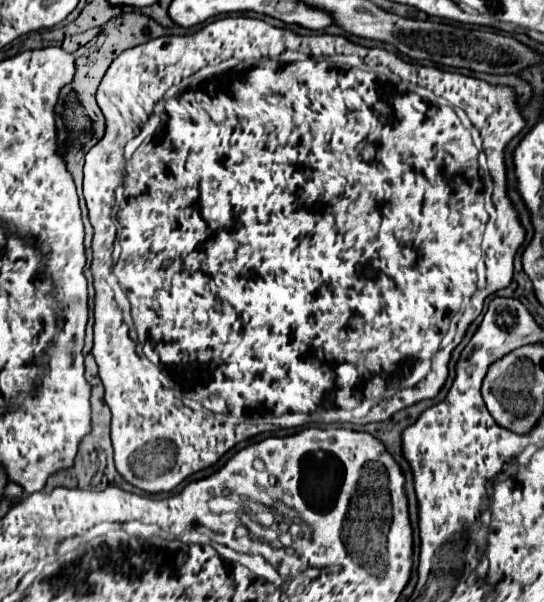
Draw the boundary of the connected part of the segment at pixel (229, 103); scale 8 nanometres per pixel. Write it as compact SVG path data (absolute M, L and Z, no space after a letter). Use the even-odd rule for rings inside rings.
M225 16L225 18L219 18L219 20L213 20L213 22L209 22L209 24L207 24L207 26L203 26L203 28L201 28L201 30L197 30L197 32L195 32L195 34L187 34L187 36L161 36L161 38L155 38L155 40L151 40L151 42L147 42L147 44L141 44L141 46L135 46L135 48L129 48L129 50L125 50L125 52L123 52L123 54L119 54L119 56L117 56L117 58L115 58L115 60L113 60L113 64L111 64L111 66L109 66L109 70L107 70L107 74L105 74L105 76L103 76L103 80L101 80L101 84L99 84L99 90L97 90L97 104L99 104L99 108L101 108L101 112L103 112L103 116L105 116L105 120L107 120L107 128L105 128L105 136L103 136L103 138L101 138L101 140L99 140L99 142L97 142L97 144L95 144L95 146L93 146L93 148L91 148L91 150L89 150L89 152L87 152L87 154L85 154L85 166L83 166L83 196L85 196L85 202L87 202L87 210L89 210L89 220L91 220L91 226L93 226L93 230L95 230L95 234L93 234L93 262L91 262L91 272L93 272L93 278L95 278L95 280L93 280L93 284L95 284L95 290L97 290L97 294L95 294L95 322L94 322L94 327L93 327L93 332L94 332L94 338L93 338L93 348L92 348L92 351L91 351L91 353L92 353L92 354L93 354L93 356L94 356L94 358L95 358L95 362L97 362L97 366L99 366L99 376L101 376L101 380L103 380L103 386L105 386L105 402L107 402L107 404L109 404L109 408L111 408L111 414L113 414L113 418L111 418L111 442L113 442L113 448L115 448L115 468L117 468L117 472L119 472L119 474L121 474L121 476L123 476L123 480L125 480L125 482L129 482L129 484L131 484L131 486L135 486L135 488L139 488L139 490L143 490L143 492L147 492L147 494L159 494L159 492L171 492L171 490L173 490L173 488L177 488L177 486L179 486L179 484L181 484L181 482L183 482L183 480L185 480L185 478L187 478L187 476L191 476L191 474L195 474L195 472L199 472L199 470L203 470L203 468L209 468L209 466L213 466L213 464L217 464L217 462L219 462L219 458L221 458L221 456L223 456L223 454L225 454L225 452L229 452L229 450L231 450L231 448L233 448L233 446L235 446L235 444L239 444L239 442L243 442L243 440L249 440L249 438L253 438L253 436L257 436L257 434L263 434L263 432L275 432L275 430L287 430L287 428L297 428L297 426L305 426L305 424L329 424L329 422L353 422L353 424L371 424L371 422L383 422L383 420L387 420L387 418L391 418L391 416L393 416L393 414L395 414L395 412L399 412L399 410L403 410L403 408L407 408L407 406L413 406L413 404L417 404L417 402L421 402L421 400L425 400L425 398L435 398L435 396L437 396L437 394L439 394L439 390L441 390L441 388L443 388L443 386L445 386L445 380L447 380L447 376L449 376L449 368L447 368L447 366L449 366L449 358L451 358L451 350L453 350L453 348L455 348L455 346L457 346L457 344L459 344L459 342L461 342L461 340L463 340L463 336L465 336L465 332L467 332L467 329L468 329L468 327L469 327L469 324L471 324L471 320L475 320L475 318L477 318L477 316L479 316L479 314L481 314L481 308L482 308L482 310L483 310L483 300L485 300L485 298L487 298L487 296L490 296L490 295L492 295L492 294L494 294L494 293L496 293L496 292L497 292L497 290L501 290L501 288L507 288L507 286L509 286L509 284L511 284L511 278L513 278L513 258L515 258L515 254L517 254L517 250L519 250L519 246L521 246L521 244L523 244L523 240L525 240L525 230L523 230L523 226L521 226L521 224L519 224L519 220L517 220L517 210L515 210L515 208L513 208L513 204L511 204L511 200L509 200L509 198L507 198L507 186L505 186L505 162L503 162L503 156L505 156L505 146L507 146L507 144L509 144L509 142L511 142L511 138L513 138L513 136L515 136L515 134L519 134L519 132L521 132L521 130L523 130L523 126L525 126L525 124L523 124L523 118L521 118L521 114L519 114L519 110L517 110L517 104L515 104L515 92L513 92L513 90L511 90L511 88L507 88L507 86L501 86L501 85L491 85L491 84L489 84L489 83L487 83L487 82L483 82L483 80L477 80L477 78L471 78L471 76L463 76L463 74L460 74L460 73L459 73L459 74L457 74L457 72L443 72L443 70L439 70L439 68L433 68L433 66L419 66L419 64L409 64L409 62L403 62L403 60L401 60L401 58L397 58L397 56L395 56L395 54L391 54L391 52L385 52L385 50L381 50L381 48L363 48L363 46L355 46L355 44L351 44L351 42L349 42L349 40L345 40L345 38L343 38L343 36L329 36L329 34L323 34L323 36L297 36L297 34L293 34L293 32L291 32L291 30L287 30L287 28L273 28L273 26L269 26L269 24L267 24L267 22L263 22L263 20L255 20L255 18L247 18L247 16ZM362 64L381 64L381 66L387 66L387 68L389 68L389 70L391 70L391 72L393 72L393 74L397 74L397 76L399 76L399 78L401 78L401 80L402 80L402 81L405 81L405 82L407 82L407 83L409 83L409 84L412 84L412 85L413 85L413 84L415 84L415 85L417 85L417 86L421 86L421 87L425 87L425 88L429 88L429 90L431 90L431 92L433 92L433 94L435 94L435 96L443 96L443 98L445 98L445 100L447 100L447 102L449 102L449 104L451 104L451 106L455 106L455 108L463 108L463 110L465 110L465 114L467 114L467 116L469 116L469 120L471 120L471 123L472 123L472 125L473 125L473 127L474 127L474 128L476 128L476 129L477 129L477 130L479 130L479 132L480 132L480 133L481 133L481 138L482 138L482 140L483 140L483 152L485 152L485 156L487 156L487 166L489 166L489 174L491 174L491 180L493 180L493 206L495 206L495 214L494 214L494 215L489 215L489 216L487 216L487 212L485 212L485 208L483 208L483 192L481 192L481 180L479 180L479 176L475 176L475 178L471 178L471 176L473 176L473 174L469 174L469 170L467 170L467 168L469 168L469 166L473 166L473 168L477 168L477 154L479 154L479 150L477 150L477 148L475 148L475 146L473 146L473 140L471 140L471 134L469 134L469 130L467 130L467 128L465 128L465 126L463 126L463 124L461 124L461 122L459 122L459 118L457 118L457 116L455 116L455 110L453 110L453 108L451 108L451 106L435 106L435 104L429 104L429 102L425 102L425 100L423 100L423 98L419 98L419 96L417 96L417 94L415 94L415 92L409 92L409 90L407 90L407 88L403 88L403 84L401 84L401 82L399 82L399 84L397 84L397 82L391 82L391 80L389 80L389 82L385 82L385 86L389 86L389 88L383 88L383 90L381 90L381 86L379 86L379 78L377 78L377 74L375 74L375 72L367 72L367 70L361 70L361 68L352 68L352 67L354 67L354 66L355 66L355 67L357 67L357 66L360 66L360 65L362 65ZM187 77L188 77L188 78L189 78L189 83L188 83L188 88L187 88L187 90L185 90L185 92L183 92L183 94L181 94L181 96L177 96L177 98L171 98L171 100L167 100L167 102L165 102L165 116L167 116L167 118L165 118L165 120L163 120L163 126L161 126L161 124L162 124L162 119L161 119L161 116L160 116L160 114L159 114L159 113L158 113L158 112L157 112L157 113L153 113L153 114L152 114L152 115L151 115L151 116L150 116L150 117L149 117L149 119L148 119L148 120L147 120L147 116L149 116L149 114L151 114L151 112L153 112L153 106L155 106L155 104L157 104L157 102L159 102L159 100L161 100L161 98L163 98L163 92L165 92L165 90L167 90L167 88L171 88L171 86L173 86L173 84L179 84L179 82L181 82L181 80L183 80L183 78L187 78ZM113 300L115 300L115 301L116 301L116 303L117 303L117 306L113 306L113 304L111 304L111 302L113 302ZM457 312L459 312L459 320L465 320L465 326L459 326L459 330L457 330L457 332L455 332L455 330L453 330L453 328L449 328L449 322L451 322L451 318L453 318L453 316L455 316L455 314L457 314Z

